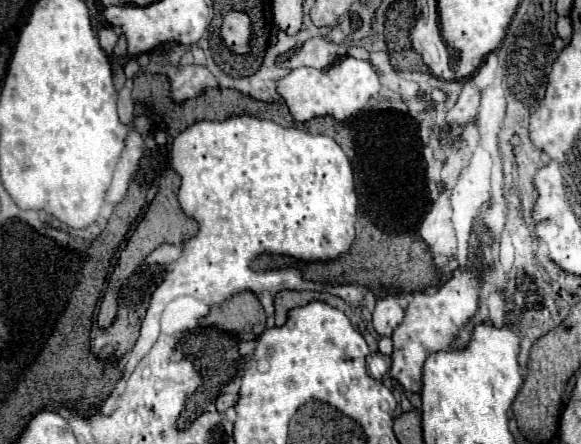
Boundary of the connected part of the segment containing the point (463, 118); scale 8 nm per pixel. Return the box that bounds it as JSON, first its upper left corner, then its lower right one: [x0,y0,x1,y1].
[444,80,482,126]

